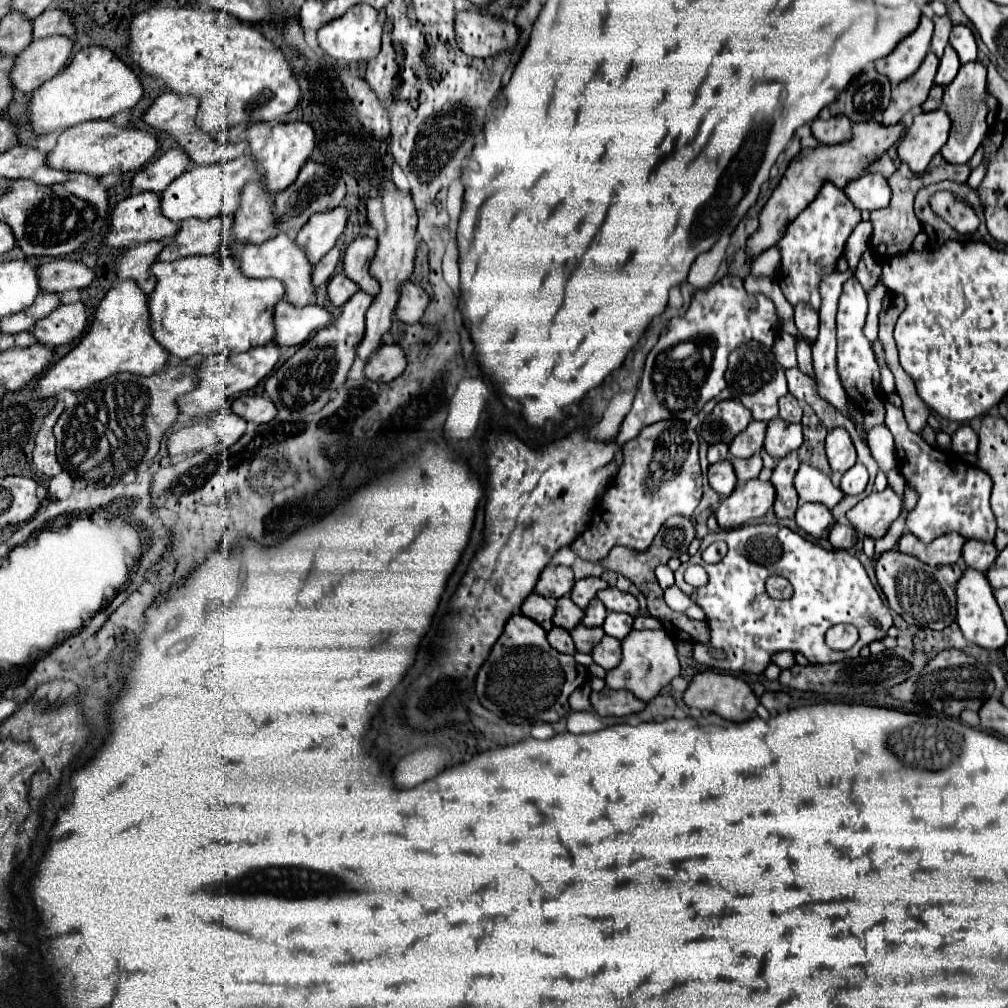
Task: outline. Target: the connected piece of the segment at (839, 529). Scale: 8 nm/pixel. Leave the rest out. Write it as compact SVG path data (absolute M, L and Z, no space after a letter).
M834 524L834 528L830 530L830 538L834 548L852 548L858 542L858 534L856 530L850 528L850 524Z

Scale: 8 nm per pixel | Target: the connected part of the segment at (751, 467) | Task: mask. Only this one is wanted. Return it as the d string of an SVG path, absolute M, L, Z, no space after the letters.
M754 454L752 458L746 458L746 460L740 460L740 458L732 458L732 464L734 464L734 470L736 470L736 476L738 476L738 482L748 482L752 478L758 478L760 470L762 470L762 458L760 454Z

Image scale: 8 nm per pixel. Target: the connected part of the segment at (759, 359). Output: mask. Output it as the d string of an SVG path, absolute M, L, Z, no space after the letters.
M746 342L744 346L738 346L730 354L726 382L728 382L728 390L732 392L732 398L742 402L756 420L764 420L764 422L778 416L778 400L788 392L784 368L776 362L772 350L760 346L760 342Z

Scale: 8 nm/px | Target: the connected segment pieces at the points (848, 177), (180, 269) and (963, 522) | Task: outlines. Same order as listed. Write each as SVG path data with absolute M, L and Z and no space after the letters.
M876 120L858 122L852 126L852 138L844 144L800 150L800 154L790 162L784 176L780 178L780 184L774 188L772 196L760 212L760 226L748 238L748 256L756 258L762 250L772 248L782 238L788 224L816 198L824 182L832 182L836 188L844 188L848 182L860 178L874 160L878 160L884 152L888 152L888 148L892 148L902 138L904 128L904 122L898 122L894 126L884 126Z
M186 256L174 262L156 262L152 266L152 274L156 276L158 284L148 298L150 326L154 332L154 338L170 354L180 356L182 360L192 358L196 354L232 356L232 354L248 352L254 346L264 346L274 340L276 328L272 322L272 312L286 294L286 286L280 280L248 278L242 274L238 260L230 258L228 262L224 262L218 256Z
M888 400L884 406L886 406L886 426L894 436L896 456L900 456L896 458L898 470L906 478L906 482L920 494L916 508L908 514L906 528L914 536L918 536L924 544L948 532L958 532L968 540L978 538L984 542L992 542L996 522L990 508L990 490L992 490L990 476L984 470L968 464L962 456L950 450L936 450L934 446L926 444L918 434L908 430L902 408L892 406Z

